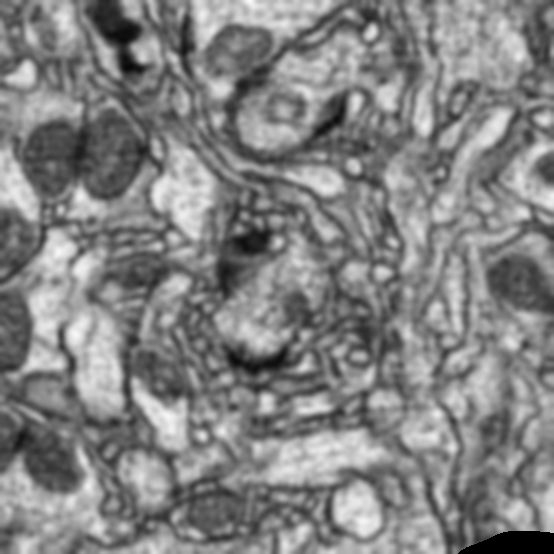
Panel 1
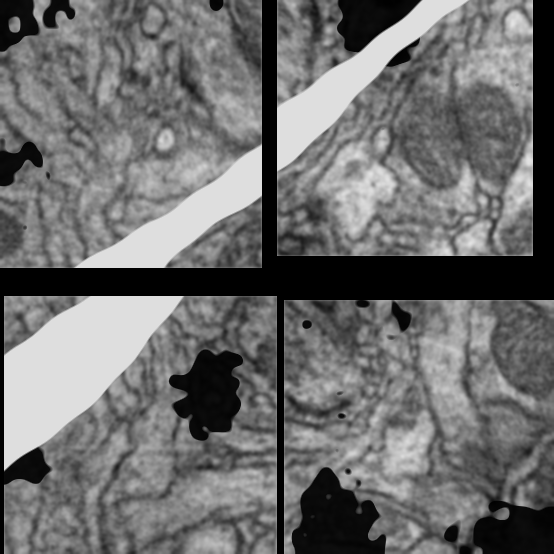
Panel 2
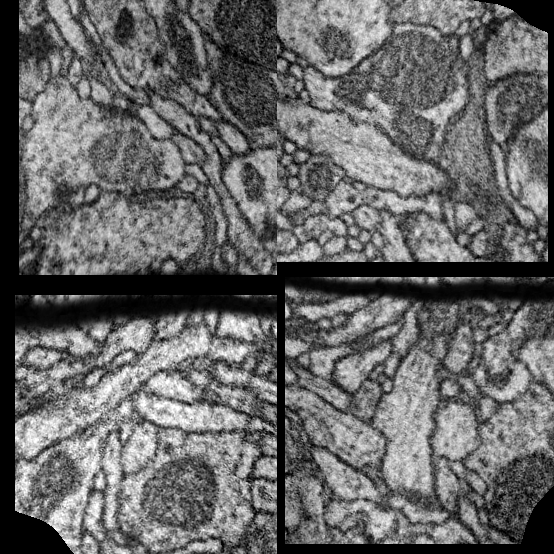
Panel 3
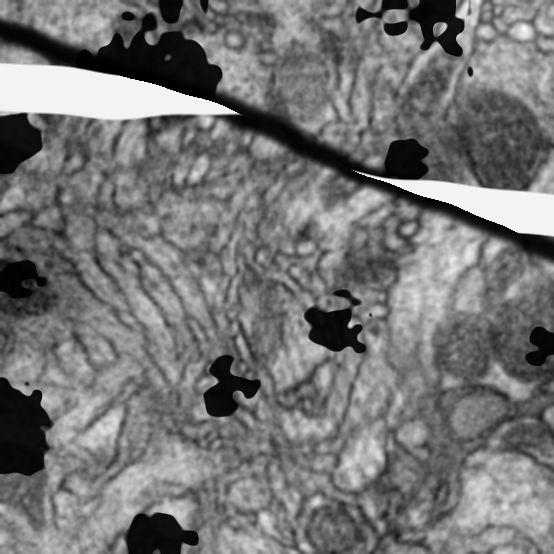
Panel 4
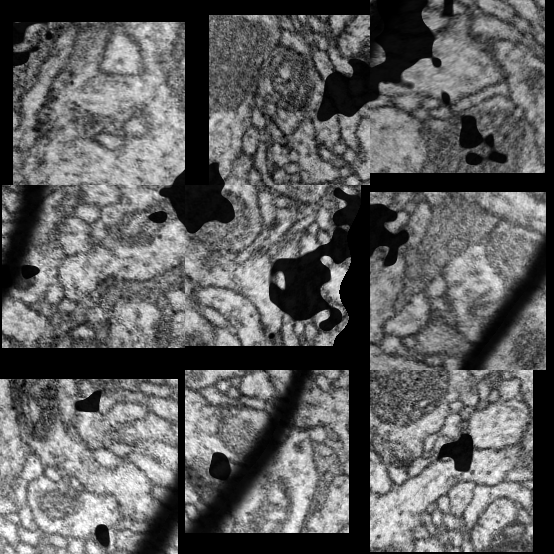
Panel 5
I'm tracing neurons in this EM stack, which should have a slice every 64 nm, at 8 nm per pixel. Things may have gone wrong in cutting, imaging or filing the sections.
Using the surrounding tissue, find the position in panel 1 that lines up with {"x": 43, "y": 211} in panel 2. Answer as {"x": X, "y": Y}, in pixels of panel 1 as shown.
{"x": 462, "y": 255}

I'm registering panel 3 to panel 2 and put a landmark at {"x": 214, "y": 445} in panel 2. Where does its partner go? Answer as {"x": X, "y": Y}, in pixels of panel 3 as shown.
{"x": 362, "y": 383}

